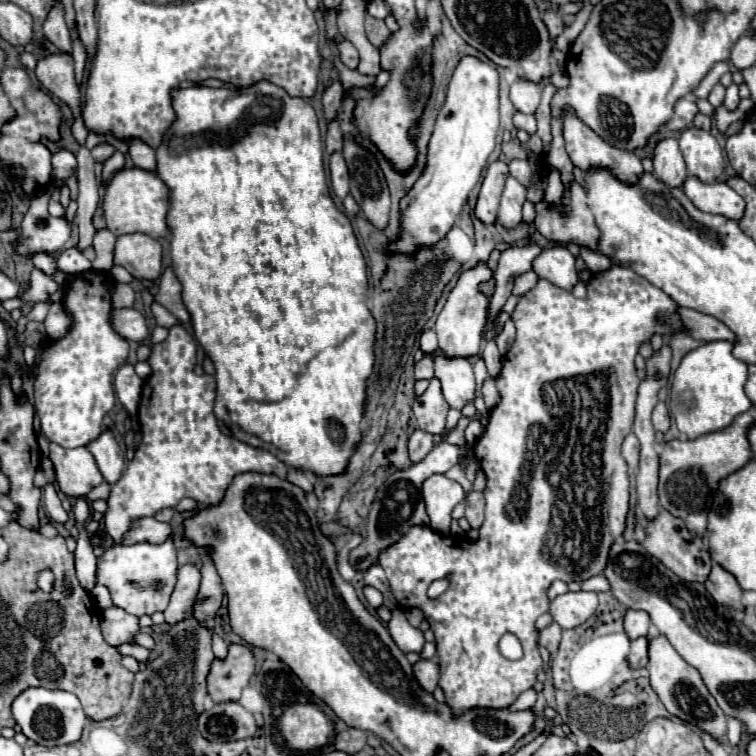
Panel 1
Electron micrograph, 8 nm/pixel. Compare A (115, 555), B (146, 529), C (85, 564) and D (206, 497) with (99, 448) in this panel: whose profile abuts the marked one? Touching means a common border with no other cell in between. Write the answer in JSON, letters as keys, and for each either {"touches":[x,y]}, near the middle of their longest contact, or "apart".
{"A":"apart","B":"apart","C":"apart","D":{"touches":[122,473]}}

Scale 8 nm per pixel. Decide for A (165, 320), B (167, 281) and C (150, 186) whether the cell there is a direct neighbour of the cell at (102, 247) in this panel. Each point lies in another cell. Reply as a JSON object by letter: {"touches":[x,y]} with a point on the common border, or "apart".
{"A":"apart","B":"apart","C":{"touches":[111,231]}}

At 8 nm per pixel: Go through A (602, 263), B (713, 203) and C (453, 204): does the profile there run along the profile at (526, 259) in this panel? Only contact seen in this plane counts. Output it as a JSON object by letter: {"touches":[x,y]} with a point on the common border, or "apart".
{"A":"apart","B":"apart","C":"apart"}

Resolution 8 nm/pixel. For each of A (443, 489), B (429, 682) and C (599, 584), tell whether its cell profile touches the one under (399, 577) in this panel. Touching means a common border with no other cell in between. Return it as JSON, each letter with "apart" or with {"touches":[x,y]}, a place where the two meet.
{"A":{"touches":[436,531]},"B":{"touches":[438,672]},"C":{"touches":[591,576]}}

